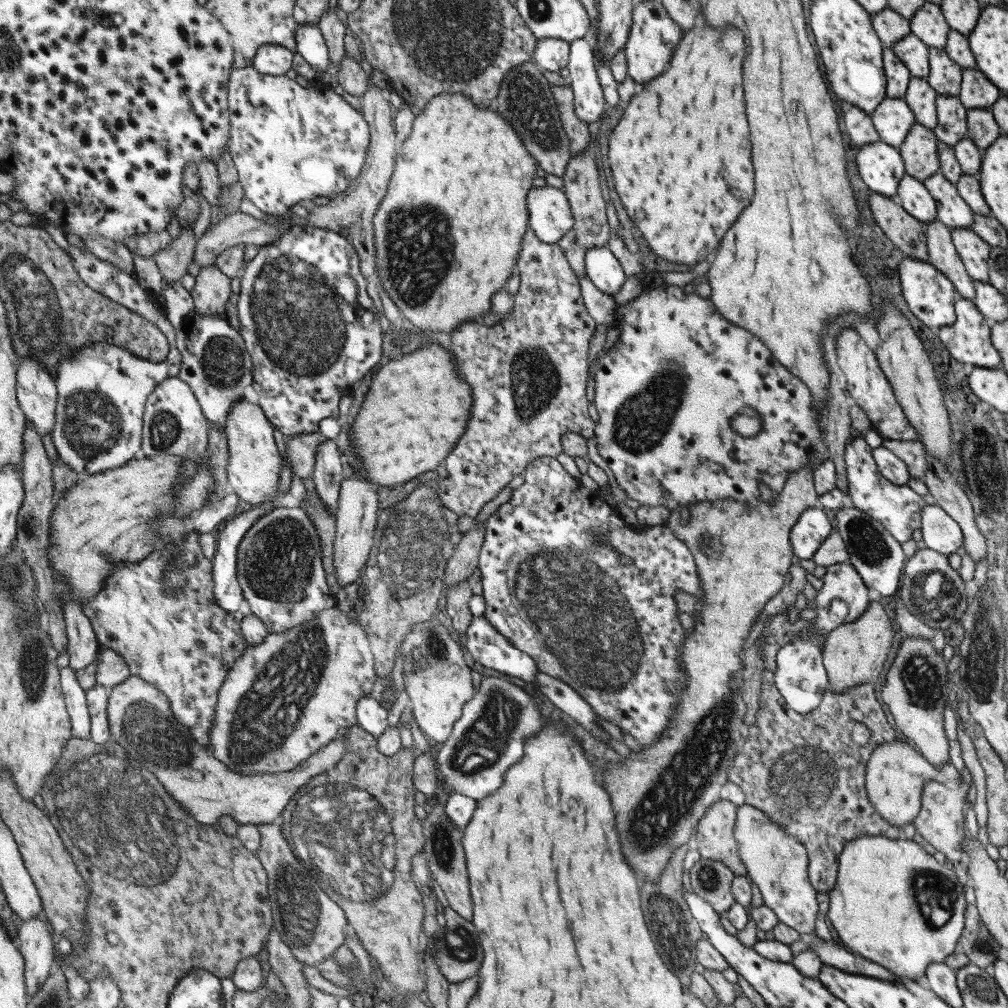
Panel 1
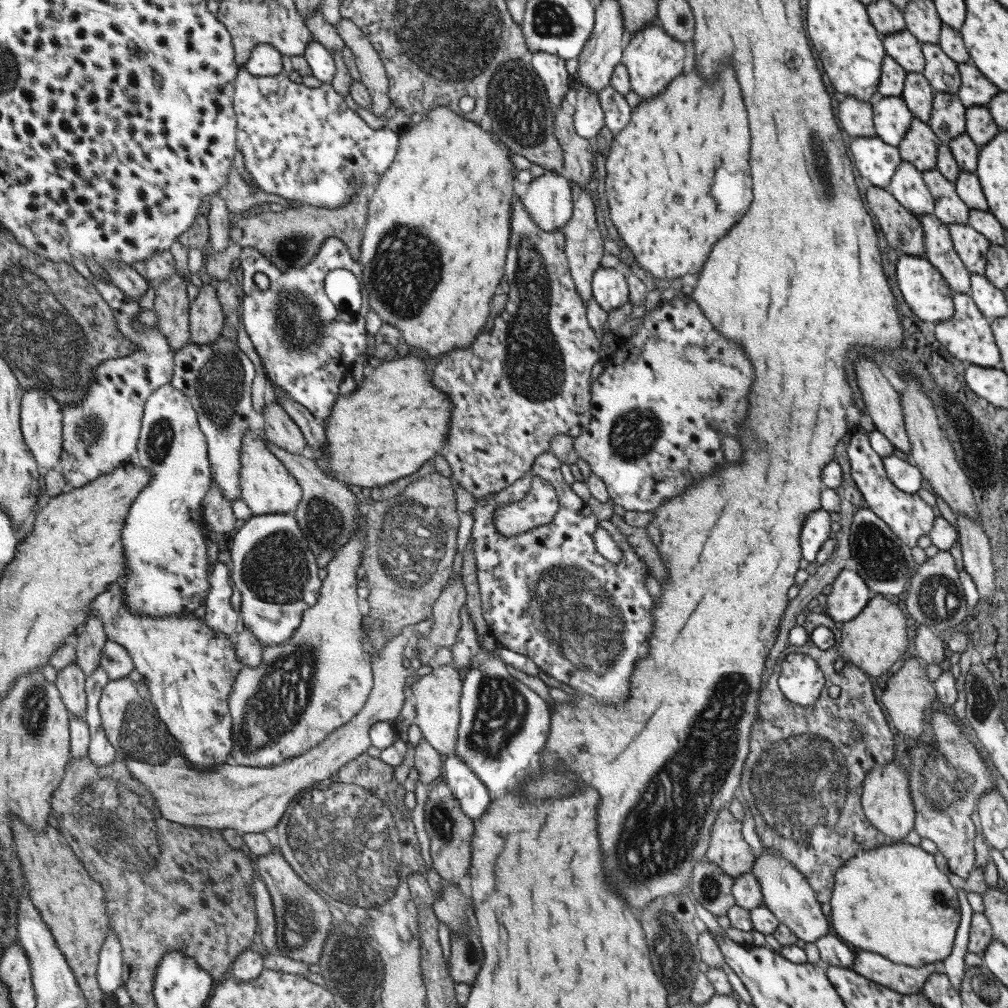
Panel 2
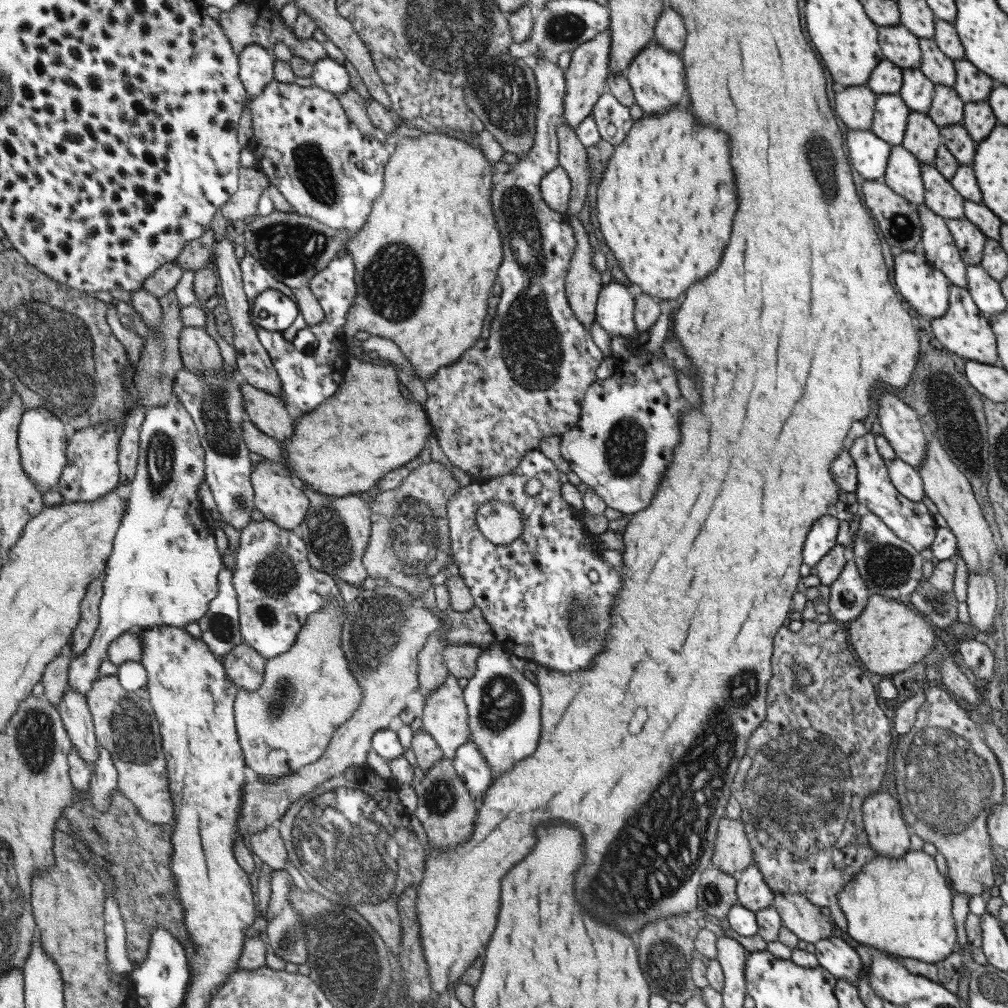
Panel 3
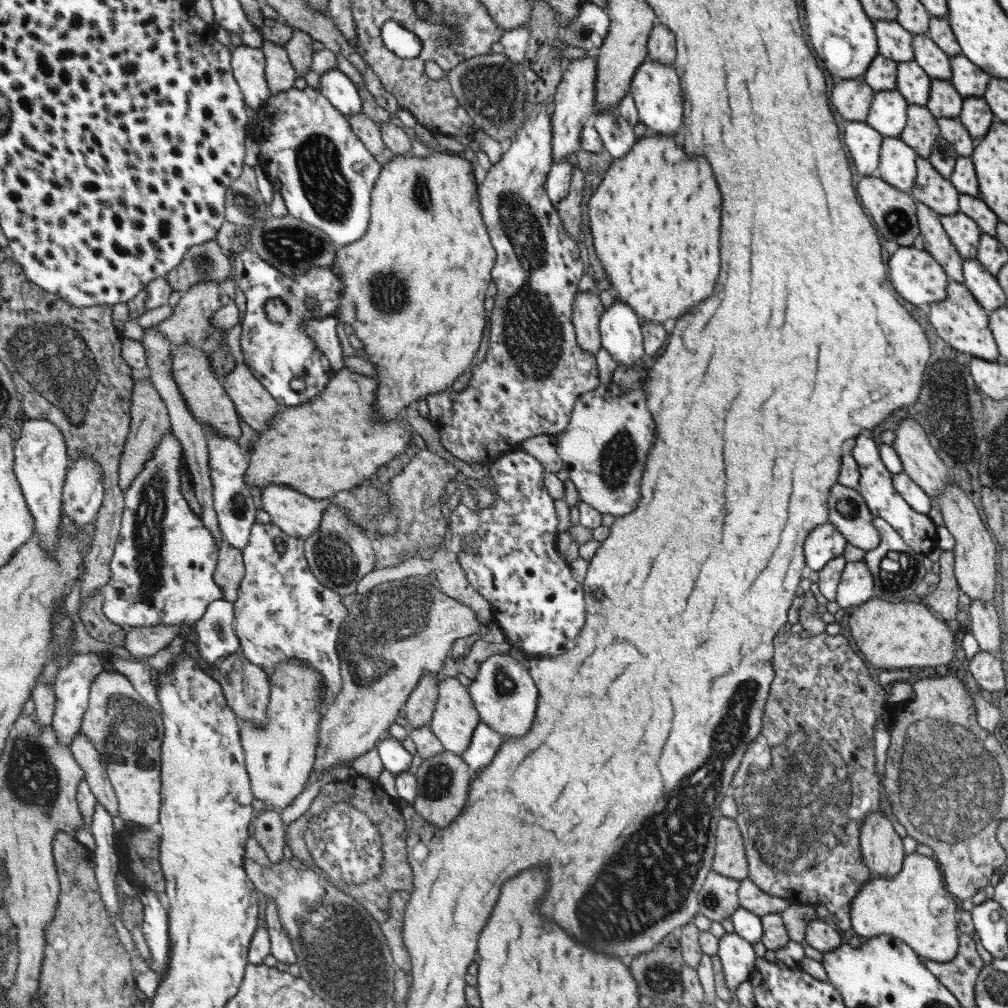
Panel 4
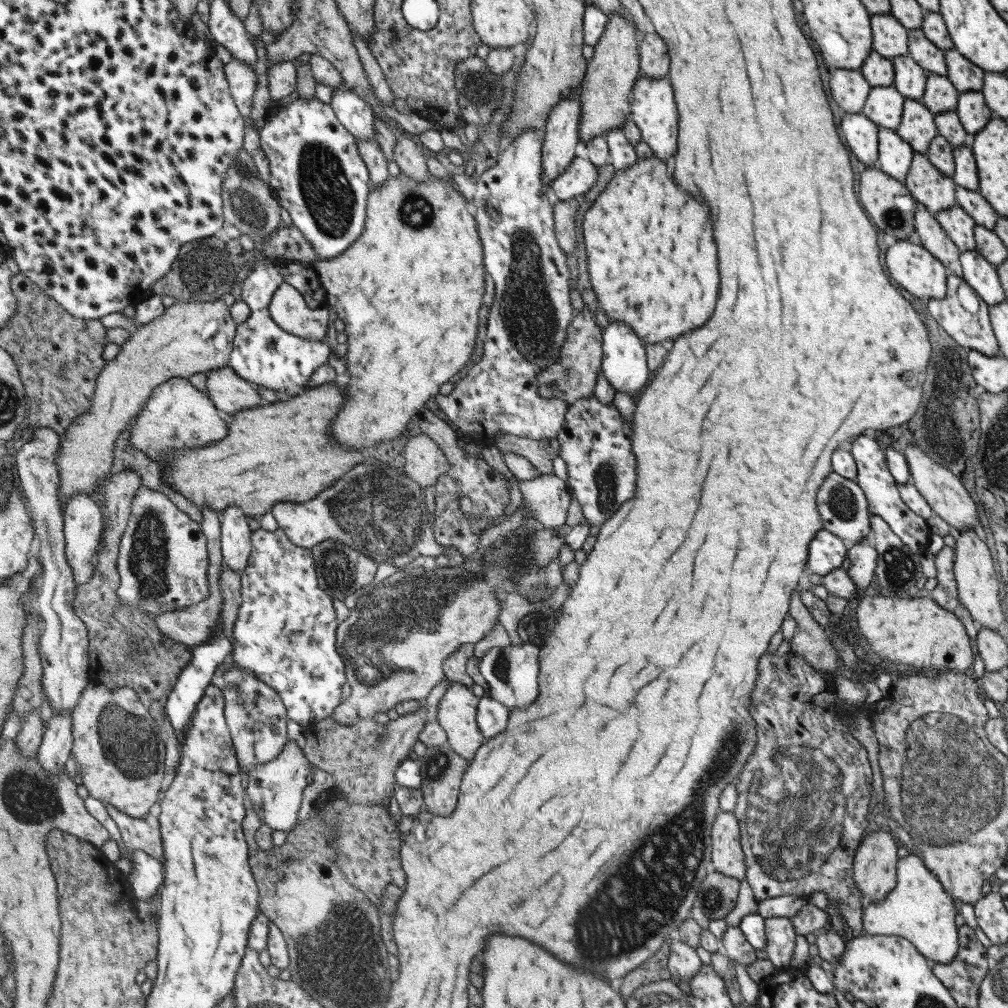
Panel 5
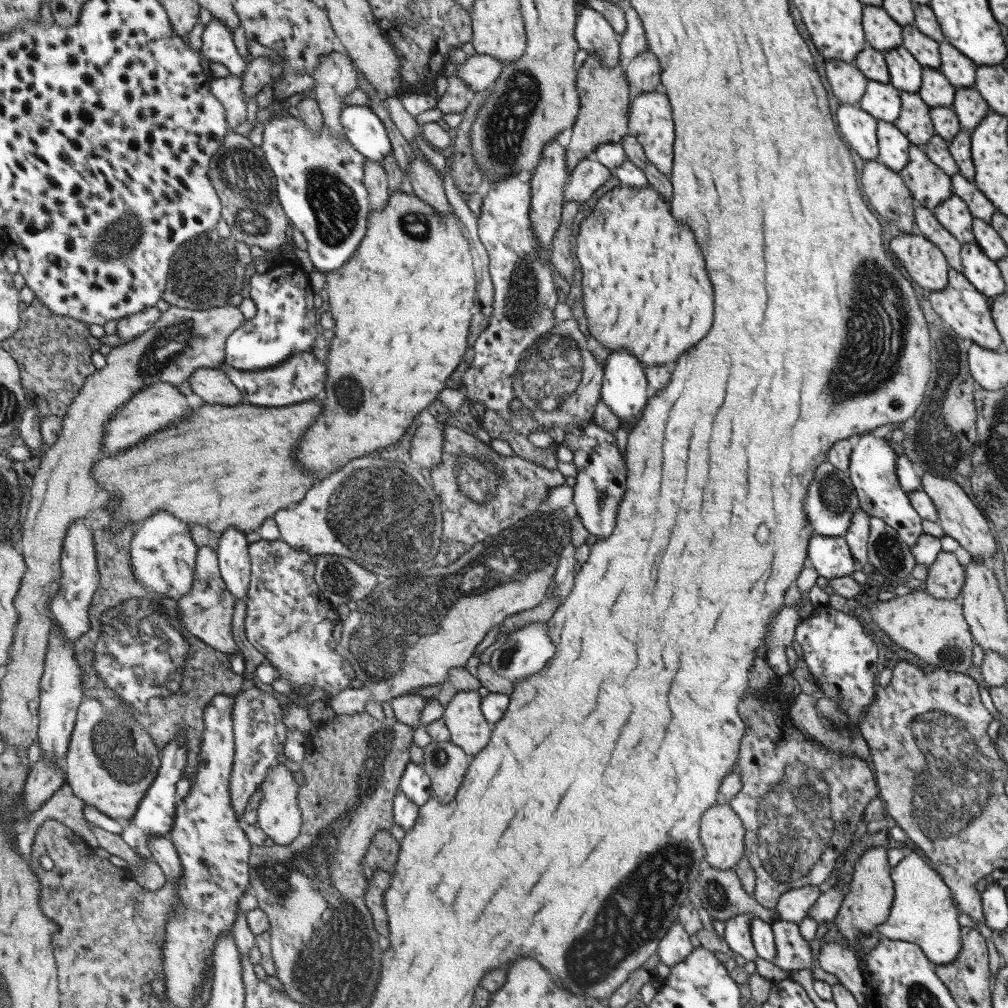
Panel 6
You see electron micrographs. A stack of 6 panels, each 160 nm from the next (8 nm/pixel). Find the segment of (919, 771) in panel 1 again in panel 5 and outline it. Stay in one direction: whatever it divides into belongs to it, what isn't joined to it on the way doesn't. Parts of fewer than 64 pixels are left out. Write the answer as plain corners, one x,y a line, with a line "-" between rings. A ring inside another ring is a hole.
877,829
864,835
855,849
851,880
853,880
855,888
857,888
857,892
861,894
859,901
862,904
862,908
883,900
895,887
896,863
898,860
896,852
900,844
893,839
893,836
893,833

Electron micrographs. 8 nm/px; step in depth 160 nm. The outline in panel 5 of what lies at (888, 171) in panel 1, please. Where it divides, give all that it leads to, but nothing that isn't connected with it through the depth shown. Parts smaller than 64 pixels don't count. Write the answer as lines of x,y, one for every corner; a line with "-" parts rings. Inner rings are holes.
845,112
839,122
839,134
841,134
847,150
865,168
876,166
878,129
879,127
861,112

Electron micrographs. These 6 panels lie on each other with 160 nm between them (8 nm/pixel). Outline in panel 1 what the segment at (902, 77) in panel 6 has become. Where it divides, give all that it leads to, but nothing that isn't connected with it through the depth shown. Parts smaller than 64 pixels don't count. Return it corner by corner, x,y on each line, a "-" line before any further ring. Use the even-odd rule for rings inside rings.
910,77
903,100
914,116
914,122
932,129
936,125
935,97
938,94
926,79

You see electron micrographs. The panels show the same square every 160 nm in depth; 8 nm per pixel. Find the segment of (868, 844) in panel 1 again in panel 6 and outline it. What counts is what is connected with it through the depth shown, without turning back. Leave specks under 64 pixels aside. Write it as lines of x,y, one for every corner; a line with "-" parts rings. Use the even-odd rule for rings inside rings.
908,850
904,858
894,868
890,868
889,876
894,891
893,901
888,918
885,924
877,926
877,933
889,940
916,944
936,965
951,962
961,948
960,927
957,923
959,910
941,876

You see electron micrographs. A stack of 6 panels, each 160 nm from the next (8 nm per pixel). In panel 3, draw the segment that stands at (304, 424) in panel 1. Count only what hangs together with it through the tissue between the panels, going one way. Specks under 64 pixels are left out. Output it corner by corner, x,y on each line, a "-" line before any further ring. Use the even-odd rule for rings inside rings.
344,243
340,244
340,249
336,257
323,270
320,270
312,278
312,291
316,294
317,300
321,303
325,311
323,322
316,325
307,324
305,317
298,316
297,322
285,330
285,332
274,332
256,325
258,337
263,346
268,350
273,359
277,374
283,382
283,396
285,403
292,410
303,414
315,411
319,406
324,405
327,398
337,393
341,377
348,367
349,354
346,353
345,336
343,335
343,325
348,316
348,311
352,303
352,298
356,294
354,283
355,266
350,254
345,250
-
247,251
240,259
240,265
243,271
244,289
251,306
254,305
260,294
273,288
273,284
275,284
275,288
279,288
281,281
273,280
273,274
251,252
-
308,328
316,336
318,347
312,355
306,355
295,348
295,336
299,330

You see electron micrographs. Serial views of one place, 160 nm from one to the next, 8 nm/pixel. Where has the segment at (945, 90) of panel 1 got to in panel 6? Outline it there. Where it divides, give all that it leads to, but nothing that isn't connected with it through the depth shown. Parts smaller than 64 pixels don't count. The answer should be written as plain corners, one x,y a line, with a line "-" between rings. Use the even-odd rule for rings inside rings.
913,24
901,28
902,45
911,56
922,66
932,69
940,67
938,43
923,35

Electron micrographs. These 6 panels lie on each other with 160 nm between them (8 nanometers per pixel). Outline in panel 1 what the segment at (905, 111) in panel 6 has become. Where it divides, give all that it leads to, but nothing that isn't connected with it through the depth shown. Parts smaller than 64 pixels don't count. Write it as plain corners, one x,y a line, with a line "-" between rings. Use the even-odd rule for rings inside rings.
914,122
897,148
904,164
904,174
923,182
938,172
936,142
932,129

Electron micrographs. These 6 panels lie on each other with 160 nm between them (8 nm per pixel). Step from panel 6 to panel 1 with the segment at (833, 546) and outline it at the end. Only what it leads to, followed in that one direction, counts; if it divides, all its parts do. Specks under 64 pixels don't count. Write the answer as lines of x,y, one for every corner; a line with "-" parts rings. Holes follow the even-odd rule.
819,506
803,510
788,534
792,554
809,560
829,533
832,533
829,518

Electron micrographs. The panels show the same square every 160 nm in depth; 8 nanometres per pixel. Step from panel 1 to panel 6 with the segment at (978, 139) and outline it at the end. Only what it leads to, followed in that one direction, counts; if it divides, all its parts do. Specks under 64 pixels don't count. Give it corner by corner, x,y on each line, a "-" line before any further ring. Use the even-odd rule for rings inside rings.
974,87
957,88
951,108
958,118
960,128
969,131
989,113
987,103

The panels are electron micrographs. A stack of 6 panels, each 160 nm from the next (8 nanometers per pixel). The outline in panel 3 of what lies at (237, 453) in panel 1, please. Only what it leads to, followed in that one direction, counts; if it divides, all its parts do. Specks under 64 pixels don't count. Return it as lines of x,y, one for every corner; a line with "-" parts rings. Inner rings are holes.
271,460
256,462
252,483
256,490
256,510
261,511
267,519
289,530
297,530
305,522
312,510
311,499
295,478
278,474

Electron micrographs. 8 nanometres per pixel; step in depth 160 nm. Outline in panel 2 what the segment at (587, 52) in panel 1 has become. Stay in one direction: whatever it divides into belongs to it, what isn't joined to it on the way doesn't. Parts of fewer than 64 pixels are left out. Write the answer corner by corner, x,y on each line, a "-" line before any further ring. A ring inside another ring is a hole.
575,82
575,104
572,114
574,131
583,138
593,141
595,135
603,128
603,111
600,107
598,96
585,85

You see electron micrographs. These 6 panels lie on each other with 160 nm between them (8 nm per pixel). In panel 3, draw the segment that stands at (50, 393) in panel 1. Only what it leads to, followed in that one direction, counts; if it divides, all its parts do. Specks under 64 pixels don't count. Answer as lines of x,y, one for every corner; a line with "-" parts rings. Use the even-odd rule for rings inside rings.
27,408
20,424
20,452
27,474
33,478
42,492
49,488
59,489
60,478
68,465
70,441
63,419
57,418
47,408

